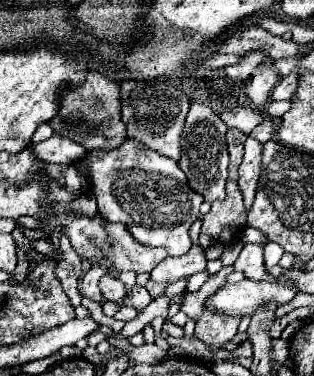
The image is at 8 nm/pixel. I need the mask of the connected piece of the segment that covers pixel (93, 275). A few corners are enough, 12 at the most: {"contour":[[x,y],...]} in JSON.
{"contour":[[91,266],[85,274],[81,296],[93,302],[103,304],[97,282],[107,270],[103,266]]}

